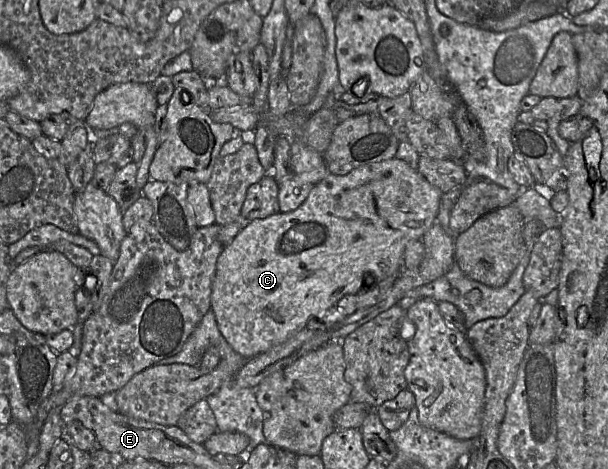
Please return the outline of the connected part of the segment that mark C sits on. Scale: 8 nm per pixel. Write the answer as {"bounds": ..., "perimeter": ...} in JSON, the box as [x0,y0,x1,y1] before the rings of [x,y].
{"bounds":[211,157,442,360],"perimeter":[[[393,157],[386,161],[355,168],[346,175],[328,173],[318,184],[314,185],[306,200],[297,209],[247,222],[233,241],[223,248],[216,264],[211,293],[211,309],[222,336],[235,352],[249,360],[285,342],[290,336],[306,327],[311,317],[335,307],[345,295],[356,295],[363,290],[370,289],[376,282],[399,275],[403,270],[405,246],[411,240],[421,240],[423,234],[436,222],[441,197],[442,192],[430,184],[416,168]]]}

